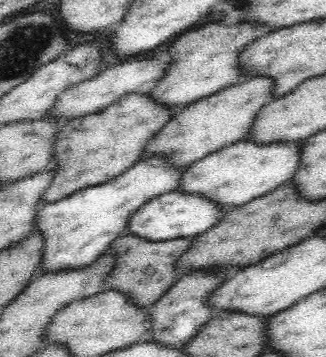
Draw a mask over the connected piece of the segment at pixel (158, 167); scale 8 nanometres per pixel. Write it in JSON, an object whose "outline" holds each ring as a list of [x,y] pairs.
{"outline":[[[153,154],[137,160],[125,174],[111,182],[88,186],[56,202],[46,201],[36,218],[36,229],[40,229],[46,237],[45,258],[37,274],[91,265],[111,248],[110,244],[116,238],[129,234],[130,216],[134,212],[157,196],[178,191],[186,170],[188,165],[180,167],[172,163],[168,155]]]}

